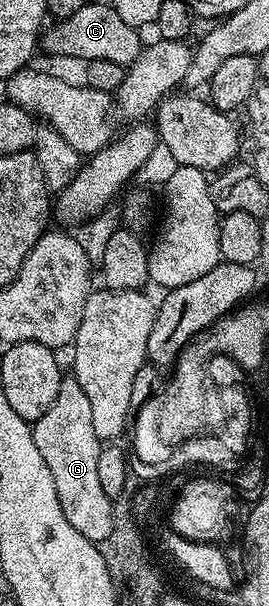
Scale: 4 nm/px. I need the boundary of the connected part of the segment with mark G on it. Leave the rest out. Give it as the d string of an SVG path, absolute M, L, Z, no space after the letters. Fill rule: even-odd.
M73 376L63 377L60 392L52 400L52 408L32 424L36 448L52 472L52 481L56 483L56 496L68 524L80 532L88 541L95 544L105 543L114 527L114 499L104 493L99 479L99 457L104 443L96 436L92 428L92 408L88 405L88 396L80 388Z

